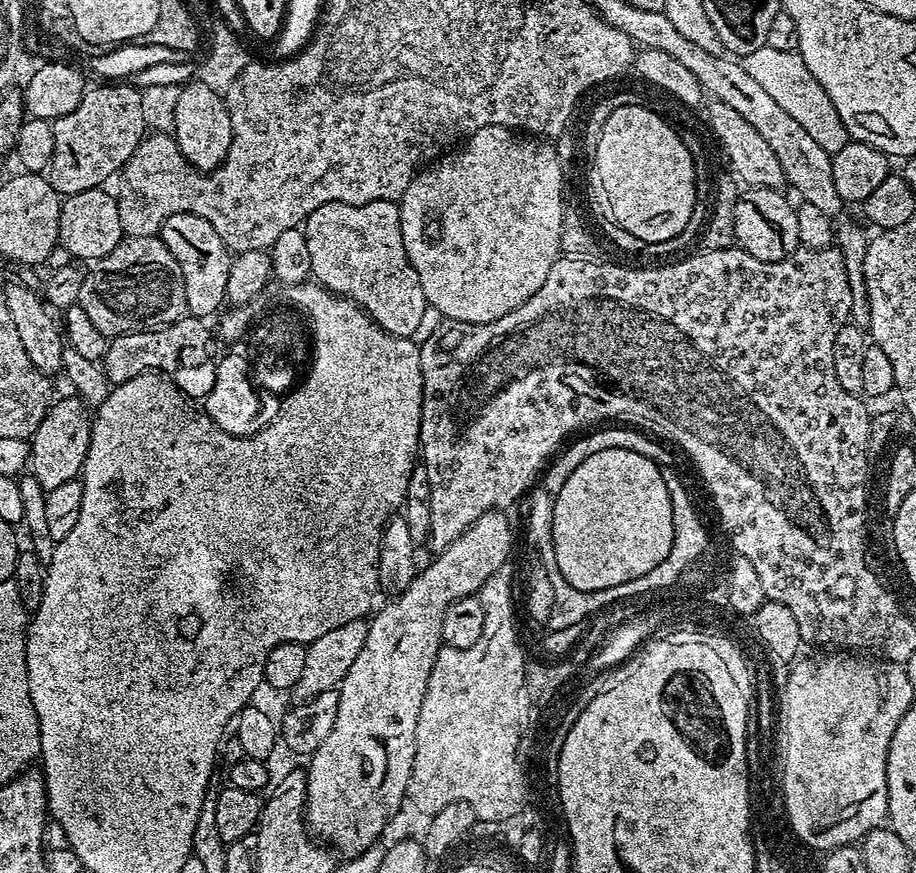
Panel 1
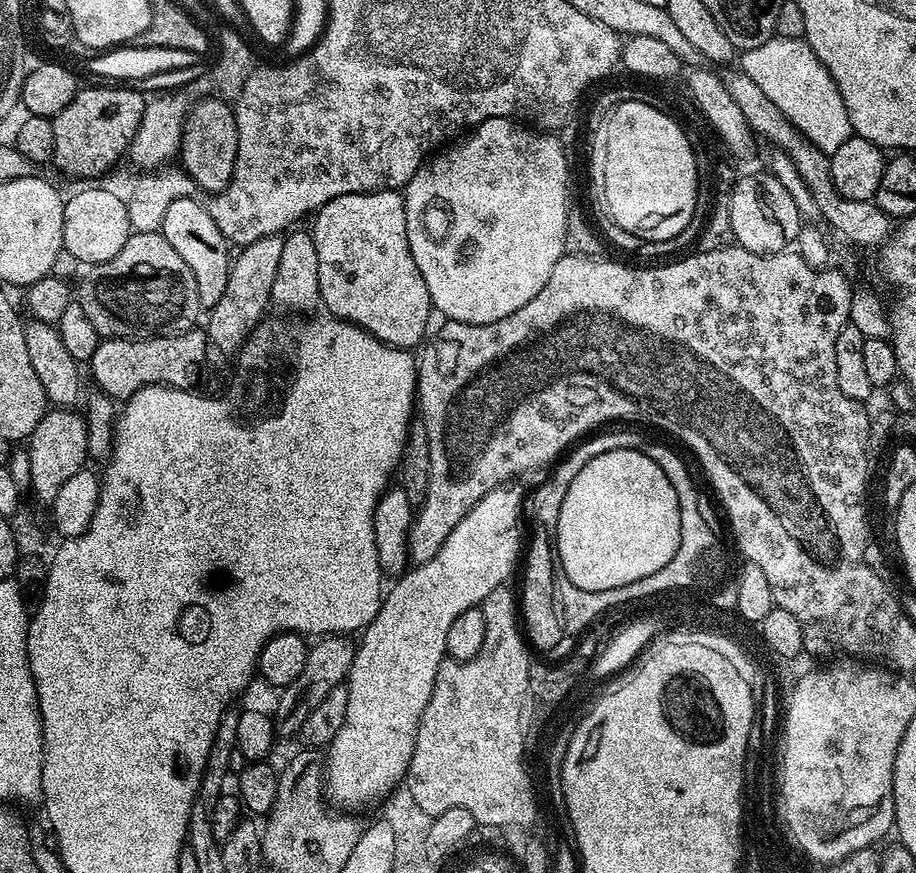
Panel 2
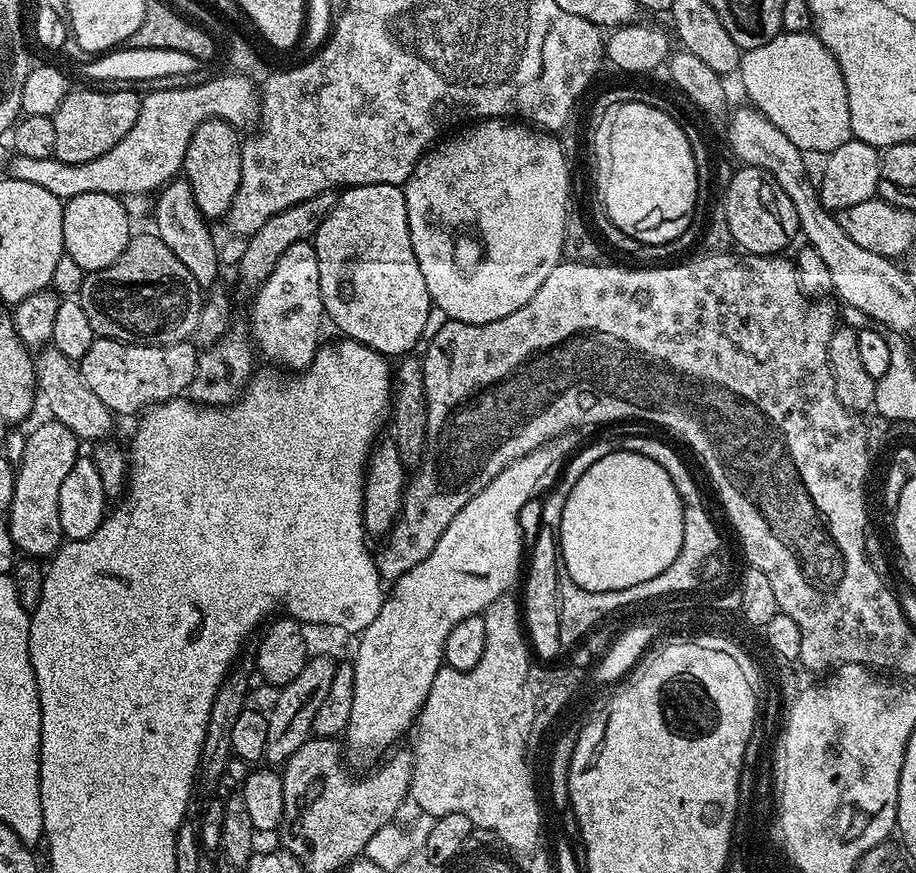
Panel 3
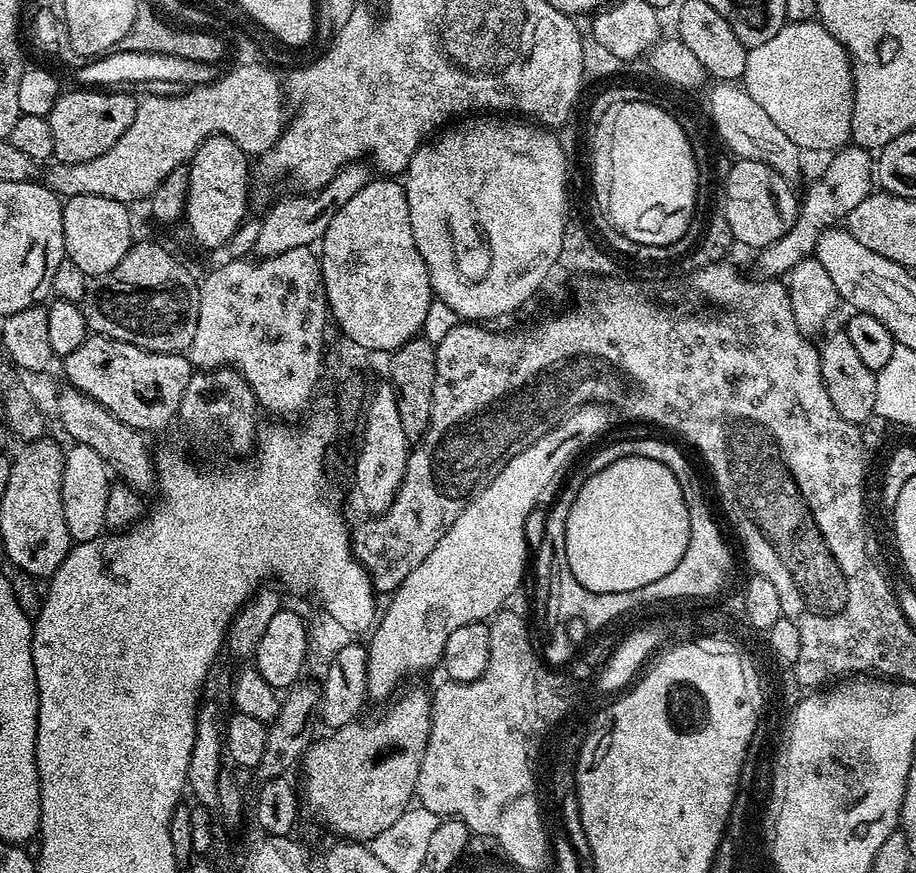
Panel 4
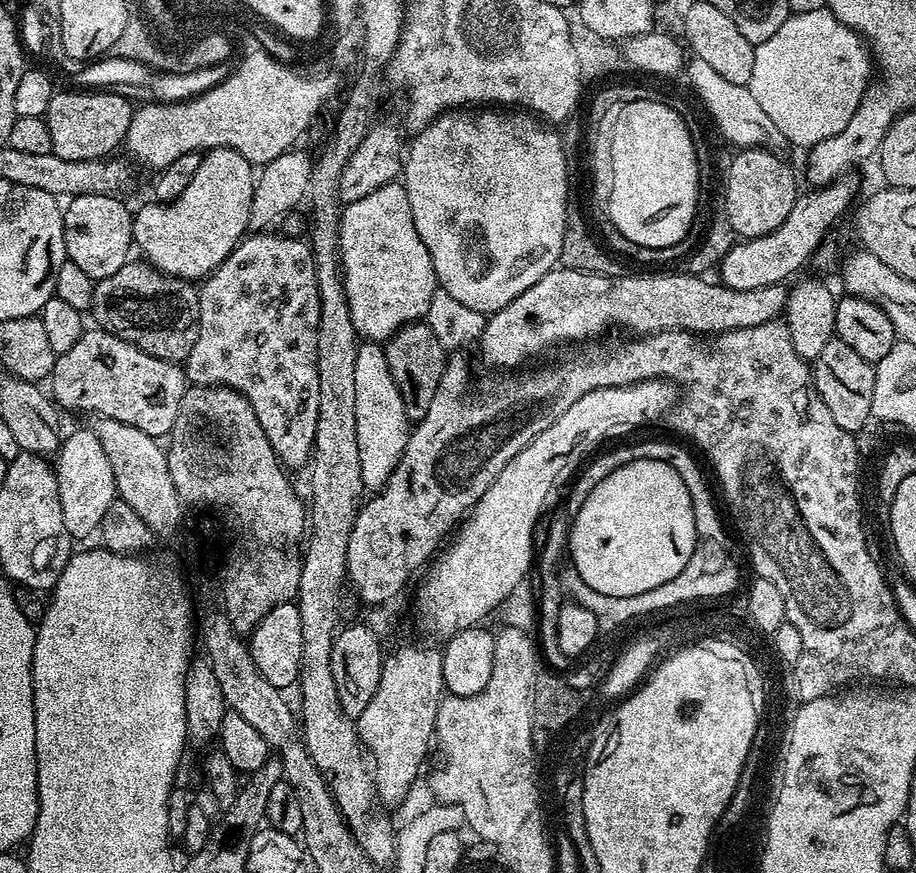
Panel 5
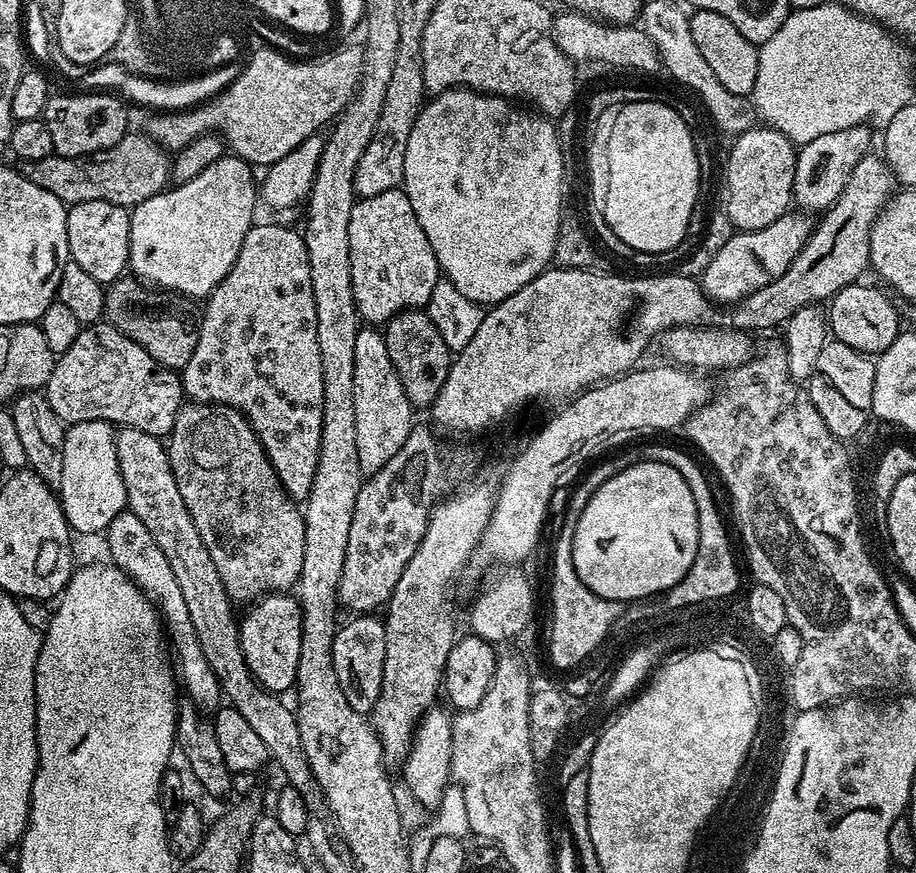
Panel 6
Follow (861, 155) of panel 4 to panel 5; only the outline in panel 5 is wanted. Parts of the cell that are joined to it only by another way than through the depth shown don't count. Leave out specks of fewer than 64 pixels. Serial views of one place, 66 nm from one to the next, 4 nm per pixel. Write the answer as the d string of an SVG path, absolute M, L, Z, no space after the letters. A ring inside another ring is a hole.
M845 174L811 190L813 192L805 196L804 193L797 195L790 214L786 214L786 222L782 222L778 230L753 240L741 239L733 244L718 265L719 283L734 290L754 290L771 284L784 284L797 275L795 272L807 260L809 263L815 257L817 248L825 243L827 236L824 235L839 222L855 198L856 180L852 174Z

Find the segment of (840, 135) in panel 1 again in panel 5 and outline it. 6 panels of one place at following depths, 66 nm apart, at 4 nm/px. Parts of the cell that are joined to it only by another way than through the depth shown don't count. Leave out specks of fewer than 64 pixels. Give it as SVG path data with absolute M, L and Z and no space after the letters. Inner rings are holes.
M823 7L789 15L788 20L782 22L782 26L778 26L770 38L766 38L766 42L755 45L754 71L750 74L747 87L763 112L778 126L787 143L810 150L818 142L826 142L826 138L834 138L846 130L873 76L874 61L867 44L857 32L838 22L838 18Z

